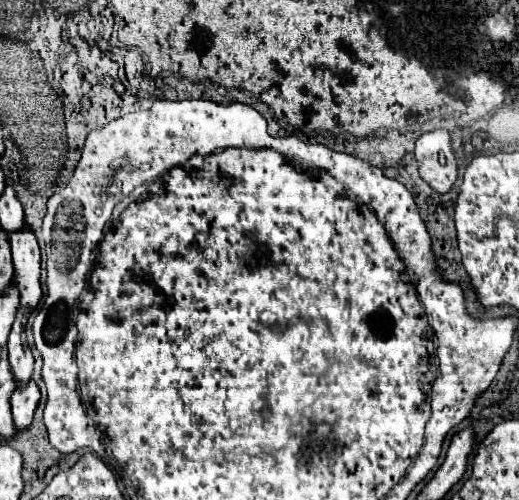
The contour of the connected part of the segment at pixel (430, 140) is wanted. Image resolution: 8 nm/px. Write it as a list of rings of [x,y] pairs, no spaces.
[[[433,130],[419,136],[415,142],[415,160],[419,164],[419,176],[435,192],[445,194],[453,186],[457,164],[447,130]]]

